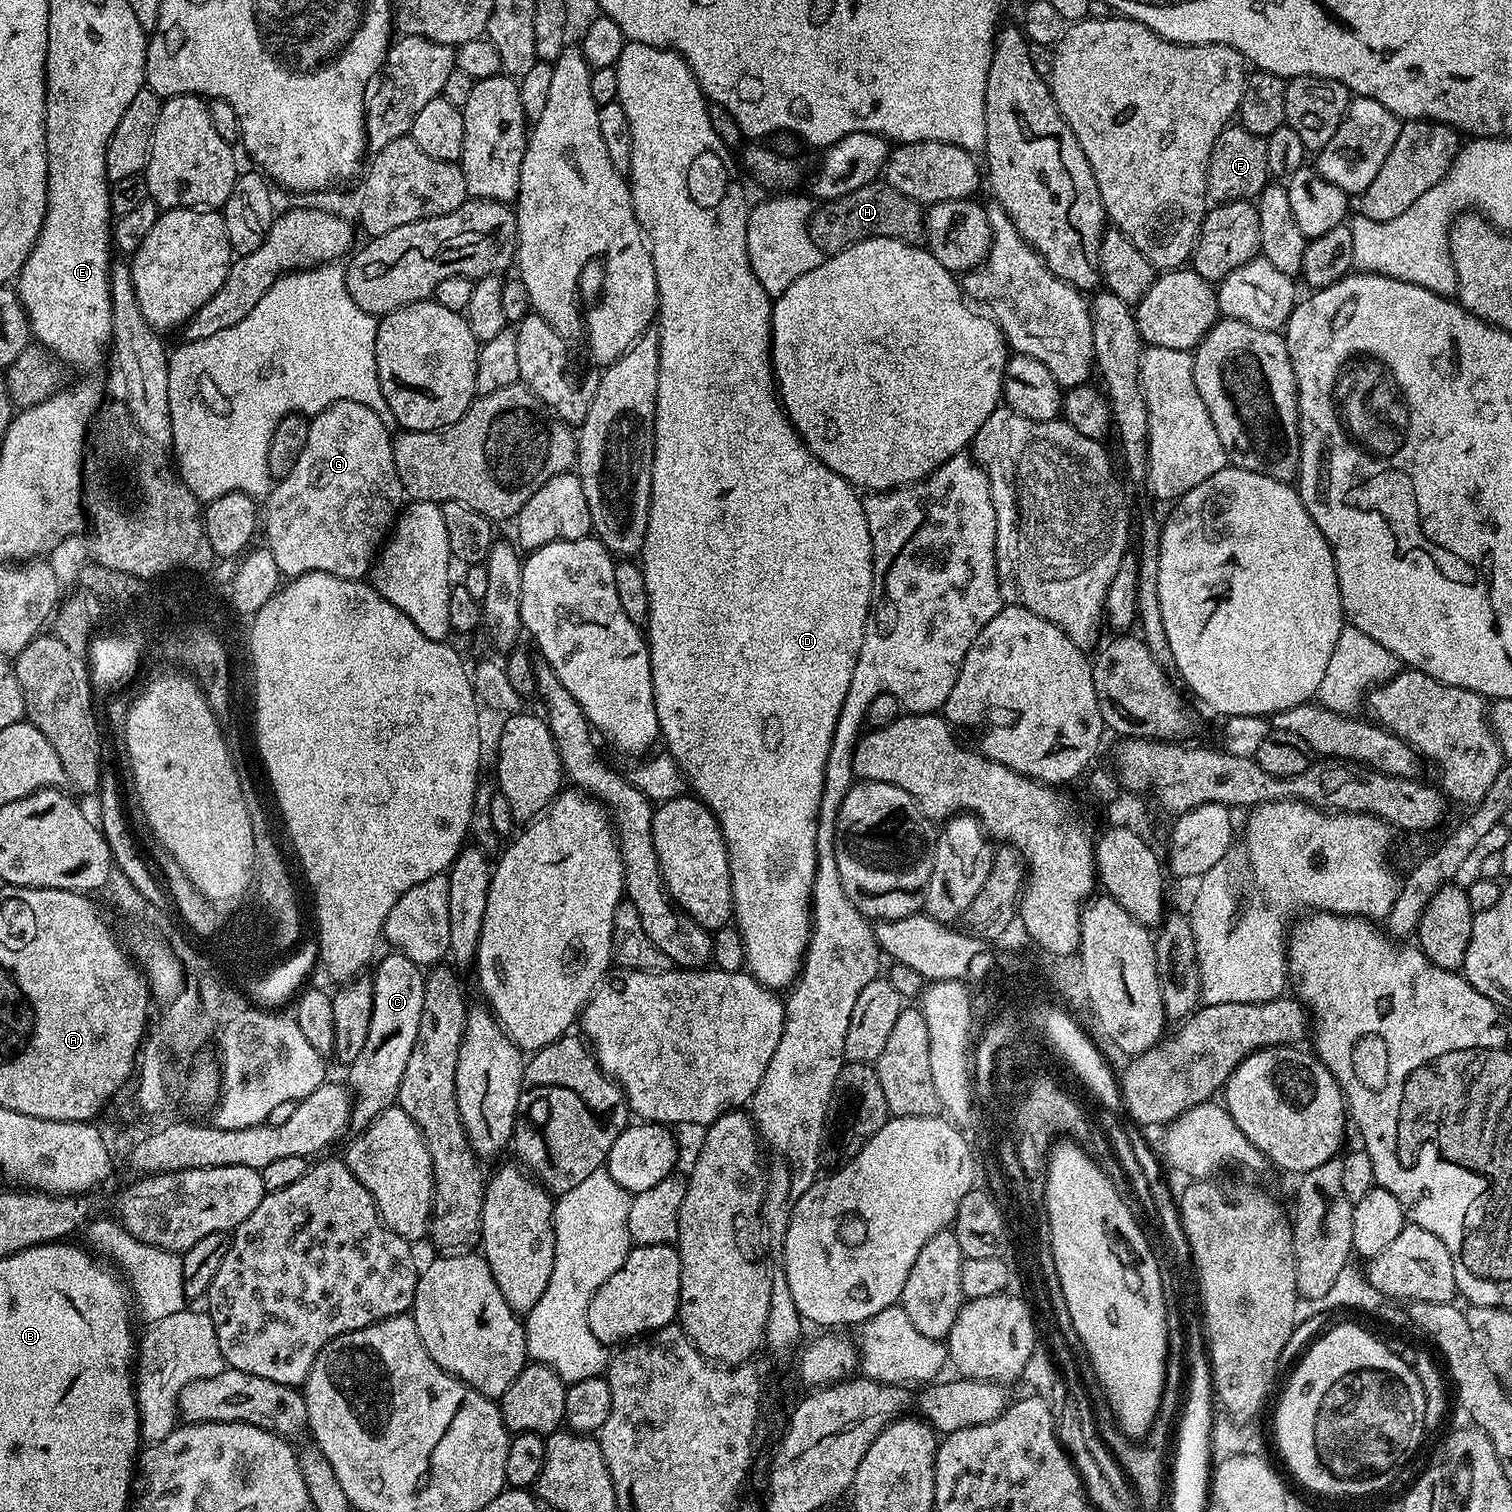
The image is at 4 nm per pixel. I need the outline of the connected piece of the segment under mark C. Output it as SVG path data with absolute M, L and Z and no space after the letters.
M388 950L382 956L375 961L376 972L371 973L370 1034L358 1058L354 1058L354 1062L346 1068L346 1084L354 1097L350 1124L356 1130L367 1128L377 1114L397 1103L402 1074L406 1074L406 1062L410 1062L410 1050L414 1050L414 1042L418 1038L418 1022L422 1018L425 973L421 965L410 962L406 954L395 950Z

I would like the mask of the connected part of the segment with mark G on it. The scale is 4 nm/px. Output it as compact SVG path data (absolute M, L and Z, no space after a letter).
M339 400L309 419L306 446L302 446L302 454L298 454L298 462L294 462L294 470L290 470L286 478L275 481L272 491L266 497L268 505L265 508L263 505L262 508L262 532L268 535L266 546L270 553L274 554L281 577L295 578L307 572L325 572L347 580L364 580L371 573L372 565L386 537L391 533L392 526L396 523L396 518L400 515L406 500L404 487L398 478L398 470L394 466L392 438L393 433L390 429L382 426L382 418L378 418L378 414L370 410L370 406L362 406L362 402Z

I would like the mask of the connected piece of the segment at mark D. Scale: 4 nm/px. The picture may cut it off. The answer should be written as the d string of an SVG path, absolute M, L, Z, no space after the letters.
M628 42L625 43L622 54L614 67L618 74L616 99L619 100L622 110L626 110L626 122L630 122L630 166L626 173L628 189L630 190L636 220L640 223L640 231L644 233L648 247L652 250L654 278L656 279L655 323L658 325L658 339L660 342L656 417L654 418L654 450L652 451L652 493L650 494L650 506L648 507L648 525L644 535L644 546L638 553L638 563L644 569L644 581L646 582L646 594L648 595L646 639L648 653L650 654L652 685L654 686L654 710L658 714L658 726L660 727L663 743L668 743L667 755L675 760L676 765L684 773L687 787L691 789L696 799L703 802L714 814L714 818L720 827L720 833L724 836L724 845L728 851L728 865L730 866L730 882L732 883L732 914L734 926L739 930L742 938L744 968L764 988L773 990L785 988L785 990L788 990L795 985L801 975L800 963L803 962L804 956L806 960L808 941L812 930L812 887L816 881L816 819L818 818L820 798L824 789L824 767L826 766L826 758L830 754L830 742L834 738L836 719L842 710L842 702L846 702L846 690L850 690L850 678L854 678L854 666L858 662L858 654L860 653L868 614L872 606L872 539L870 538L870 526L866 526L864 501L858 495L857 489L853 488L851 484L847 484L838 474L834 474L834 470L830 470L830 466L823 464L812 451L804 447L804 441L801 440L795 428L792 427L792 423L788 421L787 416L782 411L772 374L772 306L774 300L773 297L766 294L766 290L762 290L762 282L758 282L758 278L754 278L754 270L748 265L746 234L748 233L750 203L748 204L747 198L744 197L744 188L740 185L741 173L738 171L737 161L735 159L732 161L733 153L722 142L722 138L718 138L718 134L714 134L714 126L710 126L709 101L706 99L704 91L701 90L696 75L692 73L691 66L677 52L673 52L671 48L655 48L649 44Z

